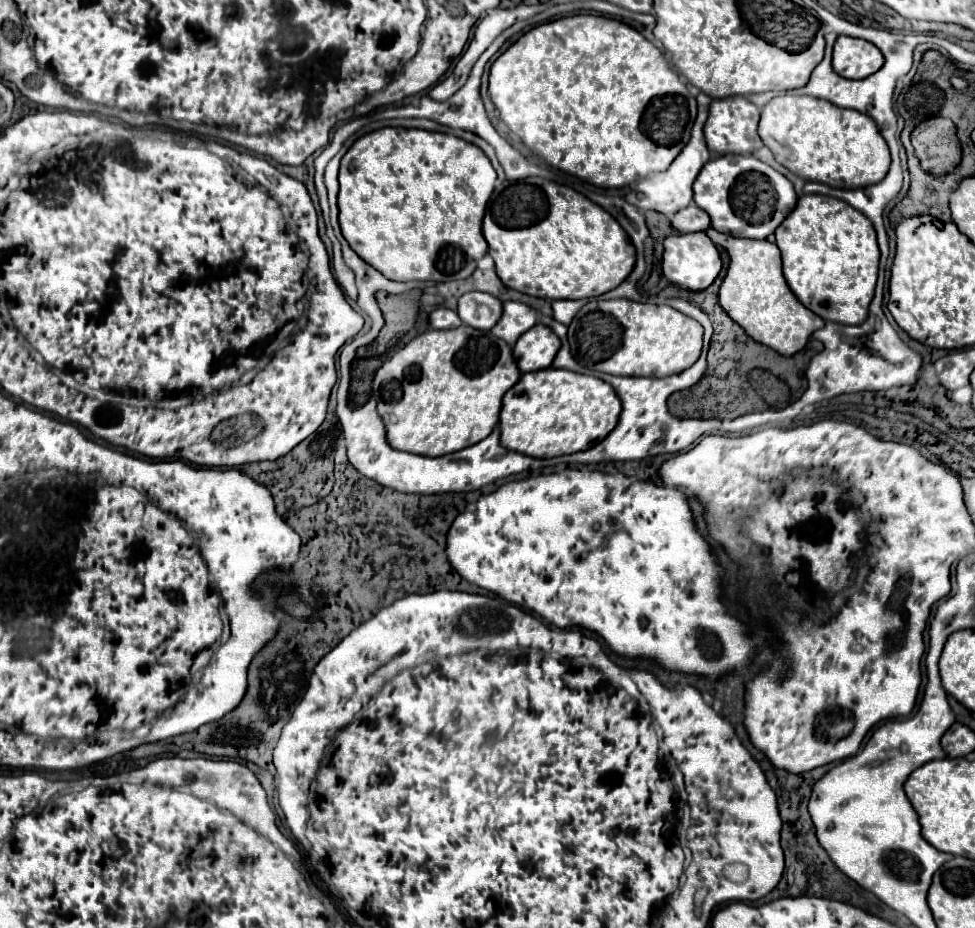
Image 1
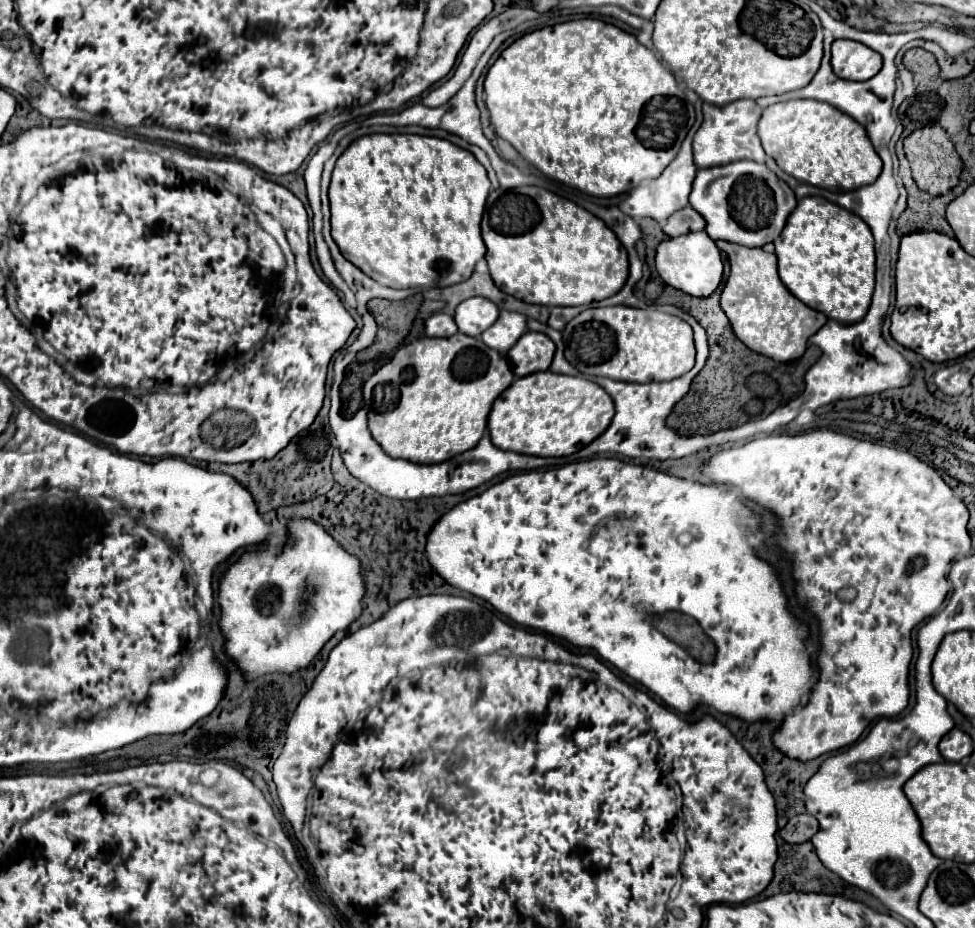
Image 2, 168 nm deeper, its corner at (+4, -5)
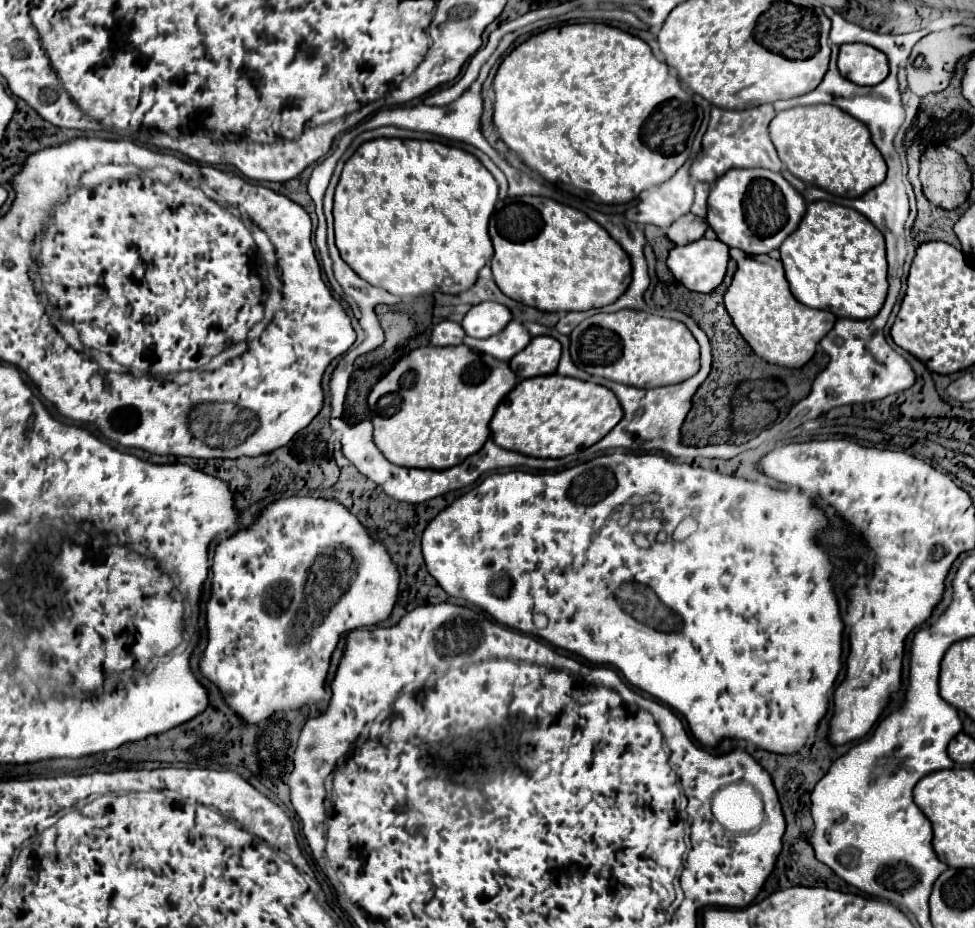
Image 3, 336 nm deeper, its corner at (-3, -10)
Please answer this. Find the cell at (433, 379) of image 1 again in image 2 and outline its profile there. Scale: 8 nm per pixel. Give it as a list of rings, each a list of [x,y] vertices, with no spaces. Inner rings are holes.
[[[455,333],[447,339],[423,337],[401,347],[389,363],[377,369],[363,385],[363,399],[369,411],[369,431],[389,457],[413,463],[441,463],[479,443],[487,427],[493,401],[513,383],[515,375],[505,355],[485,347],[481,339]]]

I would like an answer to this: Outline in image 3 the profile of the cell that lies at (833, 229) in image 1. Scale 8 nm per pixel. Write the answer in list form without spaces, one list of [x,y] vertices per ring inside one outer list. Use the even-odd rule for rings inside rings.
[[[824,200],[810,202],[798,230],[780,246],[780,254],[790,290],[802,304],[854,320],[880,312],[888,290],[884,236],[856,210]]]

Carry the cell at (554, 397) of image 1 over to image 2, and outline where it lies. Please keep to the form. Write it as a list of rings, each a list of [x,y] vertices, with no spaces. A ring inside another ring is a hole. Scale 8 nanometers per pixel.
[[[539,371],[515,379],[507,391],[497,397],[487,419],[487,429],[493,445],[505,451],[563,457],[597,439],[597,435],[609,427],[613,411],[613,399],[609,399],[609,393],[597,383],[583,377]]]

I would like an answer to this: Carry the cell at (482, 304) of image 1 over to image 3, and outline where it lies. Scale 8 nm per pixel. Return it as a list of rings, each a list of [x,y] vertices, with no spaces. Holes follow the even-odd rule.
[[[480,302],[468,310],[462,320],[462,328],[472,338],[488,338],[500,332],[510,320],[512,314],[506,306],[498,302]]]

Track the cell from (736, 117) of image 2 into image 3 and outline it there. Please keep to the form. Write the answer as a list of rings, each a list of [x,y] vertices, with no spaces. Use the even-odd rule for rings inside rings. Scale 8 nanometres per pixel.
[[[762,104],[762,106],[736,110],[736,112],[712,108],[710,124],[702,138],[702,150],[698,152],[690,168],[692,180],[712,184],[718,176],[722,176],[730,168],[768,168],[772,172],[778,172],[782,168],[782,162],[768,136],[768,124],[774,116],[776,110],[772,108],[772,104]]]

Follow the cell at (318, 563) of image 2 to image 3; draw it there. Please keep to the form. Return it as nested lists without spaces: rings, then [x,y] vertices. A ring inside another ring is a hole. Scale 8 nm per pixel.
[[[292,496],[278,500],[266,508],[266,512],[254,522],[250,530],[242,530],[236,536],[224,540],[218,544],[214,560],[212,560],[212,598],[208,602],[208,646],[204,652],[204,658],[200,660],[200,668],[208,680],[212,680],[220,692],[226,696],[228,706],[236,714],[242,716],[242,720],[248,722],[260,722],[268,718],[272,712],[278,710],[290,710],[300,708],[308,702],[320,700],[324,696],[324,680],[330,666],[330,656],[340,640],[340,634],[374,626],[382,620],[386,620],[392,612],[392,606],[398,596],[398,572],[396,564],[392,564],[392,558],[388,552],[384,552],[384,546],[368,536],[368,532],[358,524],[356,516],[352,516],[340,502],[336,500],[322,500],[322,498],[306,498],[306,496]]]

